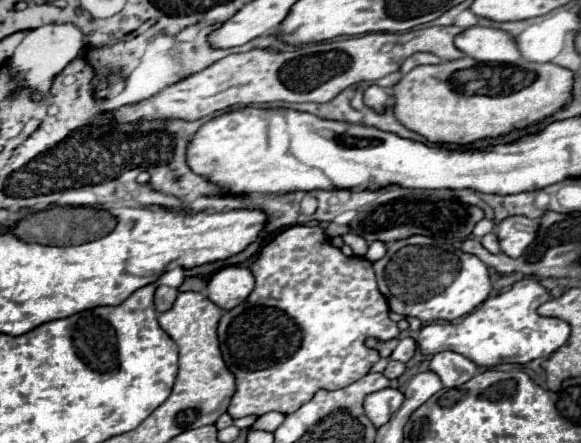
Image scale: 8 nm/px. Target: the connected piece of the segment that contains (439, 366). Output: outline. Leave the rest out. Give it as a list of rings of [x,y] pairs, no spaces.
[[[443,351],[431,359],[429,371],[439,375],[439,379],[443,381],[443,387],[459,387],[467,383],[467,379],[475,377],[477,365],[459,353]]]

